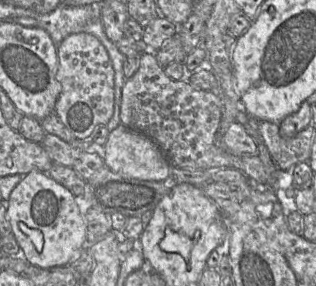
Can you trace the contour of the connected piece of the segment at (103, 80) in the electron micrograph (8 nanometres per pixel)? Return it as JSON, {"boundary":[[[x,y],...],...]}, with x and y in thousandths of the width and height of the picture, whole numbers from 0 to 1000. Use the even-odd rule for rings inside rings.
{"boundary":[[[253,112],[234,115],[212,126],[180,164],[184,185],[184,245],[177,255],[177,276],[193,297],[193,322],[187,339],[177,353],[174,367],[174,392],[184,409],[193,416],[199,434],[209,448],[222,458],[222,465],[247,490],[282,490],[288,469],[294,465],[297,451],[320,437],[335,437],[345,420],[351,416],[358,392],[361,392],[361,238],[348,196],[329,164],[329,157],[316,147],[316,140],[285,115]]]}

